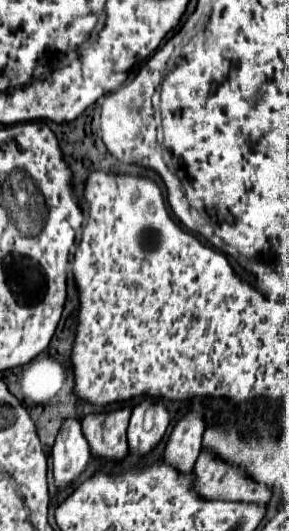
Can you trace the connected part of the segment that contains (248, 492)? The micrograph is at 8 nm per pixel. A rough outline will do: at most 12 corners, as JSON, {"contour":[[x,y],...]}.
{"contour":[[200,453],[196,493],[264,505],[270,489]]}

